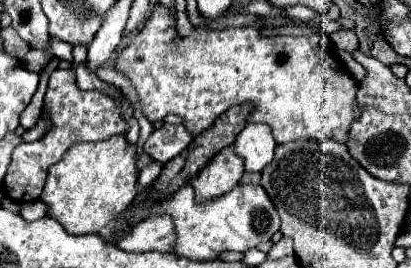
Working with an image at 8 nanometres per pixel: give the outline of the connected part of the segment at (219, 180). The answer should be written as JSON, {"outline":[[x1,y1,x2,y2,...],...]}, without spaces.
{"outline":[[232,145,222,149,192,181,192,187,196,193,196,203,212,201,214,197,228,193,230,189,234,189,240,183,242,173,244,173,244,163,234,153]]}

